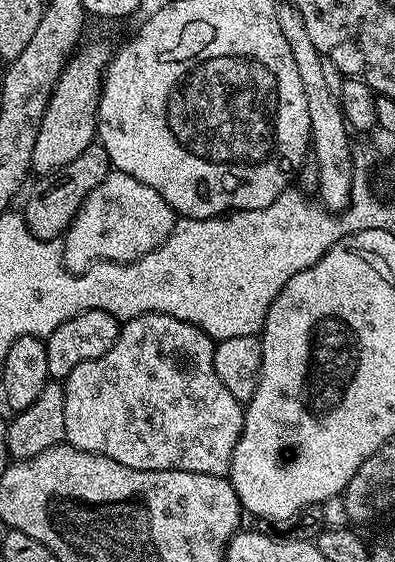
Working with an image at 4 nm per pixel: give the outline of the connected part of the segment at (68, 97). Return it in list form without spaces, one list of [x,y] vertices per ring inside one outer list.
[[[100,43],[83,47],[64,66],[64,72],[58,77],[46,105],[40,132],[34,141],[32,171],[37,176],[48,175],[54,169],[62,169],[62,165],[70,165],[70,161],[74,161],[74,157],[78,157],[78,153],[82,153],[82,149],[86,149],[97,138],[96,114],[100,104],[102,76],[108,66],[110,51]]]

